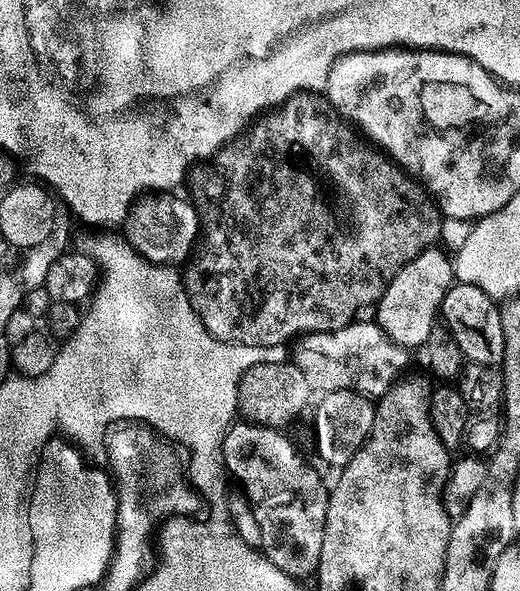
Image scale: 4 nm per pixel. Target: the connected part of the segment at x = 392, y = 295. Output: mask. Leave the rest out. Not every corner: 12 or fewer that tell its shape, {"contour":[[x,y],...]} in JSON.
{"contour":[[443,247],[406,262],[375,305],[375,323],[418,350],[452,289]]}

